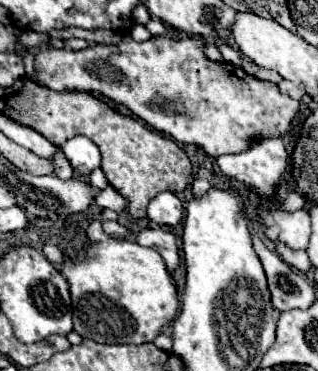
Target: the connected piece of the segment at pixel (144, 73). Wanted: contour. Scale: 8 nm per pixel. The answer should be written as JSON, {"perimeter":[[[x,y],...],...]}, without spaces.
{"perimeter":[[[129,35],[119,45],[91,45],[83,51],[69,49],[47,49],[35,57],[39,69],[39,81],[55,91],[87,91],[101,93],[119,105],[125,105],[139,119],[151,125],[155,131],[169,135],[179,145],[197,145],[211,159],[225,153],[241,153],[251,147],[255,139],[283,137],[299,111],[299,101],[281,93],[275,83],[261,81],[245,73],[241,67],[231,63],[215,63],[205,57],[205,45],[201,39],[171,39],[151,37],[149,41],[137,43]]]}

